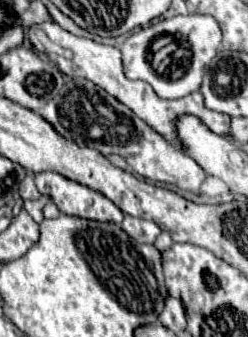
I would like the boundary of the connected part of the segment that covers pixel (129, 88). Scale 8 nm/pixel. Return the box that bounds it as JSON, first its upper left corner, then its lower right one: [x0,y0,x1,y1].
[27,22,231,150]

